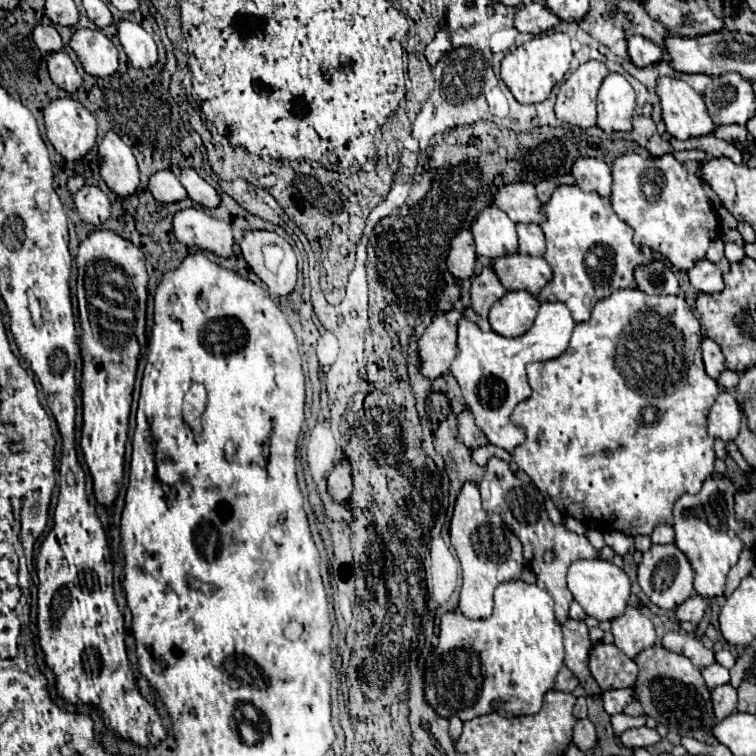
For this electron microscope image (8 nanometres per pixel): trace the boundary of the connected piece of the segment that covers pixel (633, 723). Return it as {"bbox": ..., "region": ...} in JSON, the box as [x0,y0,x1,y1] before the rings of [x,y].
{"bbox":[611,713,646,746],"region":[[[619,713],[611,716],[611,724],[616,743],[621,746],[621,744],[619,743],[619,736],[629,728],[644,726],[646,723],[646,718],[646,715],[631,717],[629,715],[626,715],[625,713]]]}

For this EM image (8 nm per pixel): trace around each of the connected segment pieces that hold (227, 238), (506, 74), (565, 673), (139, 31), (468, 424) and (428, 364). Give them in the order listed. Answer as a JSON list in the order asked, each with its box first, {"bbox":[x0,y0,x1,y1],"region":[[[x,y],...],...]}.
[{"bbox":[174,207,232,257],"region":[[[188,207],[174,215],[174,235],[184,245],[196,245],[220,257],[232,255],[232,231],[228,223],[210,217],[206,211]]]},{"bbox":[502,33,572,103],"region":[[[552,33],[542,37],[532,37],[530,41],[516,47],[502,59],[502,81],[512,91],[518,103],[540,103],[546,101],[554,85],[564,81],[564,75],[572,61],[572,47],[570,37],[566,33]]]},{"bbox":[554,667,578,693],"region":[[[562,667],[558,677],[556,677],[556,683],[554,683],[554,689],[556,691],[564,691],[564,693],[570,693],[574,691],[578,685],[578,679],[572,675],[572,671],[568,667]]]},{"bbox":[118,21,158,69],"region":[[[120,21],[118,23],[118,39],[130,59],[130,63],[136,69],[148,69],[156,65],[158,53],[156,53],[156,43],[150,33],[142,29],[140,23],[136,21]]]},{"bbox":[458,407,488,449],"region":[[[468,407],[462,409],[462,413],[458,415],[458,439],[468,449],[478,449],[482,445],[488,445],[486,435],[480,431],[480,427],[476,427],[476,421],[472,419],[472,411],[468,411]]]},{"bbox":[418,309,462,381],"region":[[[454,309],[438,313],[418,339],[418,369],[424,377],[434,381],[448,373],[450,363],[456,357],[456,325],[460,317],[462,313]]]}]

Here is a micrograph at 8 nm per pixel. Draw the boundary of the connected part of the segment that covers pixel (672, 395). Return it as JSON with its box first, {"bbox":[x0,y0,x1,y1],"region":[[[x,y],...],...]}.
{"bbox":[512,289,720,535],"region":[[[620,289],[614,291],[610,297],[602,299],[600,303],[596,303],[590,321],[578,323],[574,327],[570,345],[560,357],[528,365],[528,381],[532,385],[532,395],[528,401],[520,403],[512,413],[512,421],[526,429],[526,443],[520,449],[514,449],[512,457],[520,467],[520,471],[524,471],[540,491],[550,495],[550,499],[554,501],[554,505],[564,517],[574,517],[582,521],[588,529],[598,529],[602,533],[620,531],[626,535],[650,535],[652,529],[660,523],[672,525],[672,507],[676,499],[680,499],[680,495],[684,493],[696,495],[702,489],[704,479],[708,479],[708,475],[714,473],[716,453],[714,453],[714,439],[710,439],[706,433],[706,417],[708,417],[708,407],[712,407],[720,389],[716,381],[708,377],[704,371],[700,341],[702,341],[700,323],[690,311],[682,295],[656,297],[656,295],[644,295],[638,289]]]}

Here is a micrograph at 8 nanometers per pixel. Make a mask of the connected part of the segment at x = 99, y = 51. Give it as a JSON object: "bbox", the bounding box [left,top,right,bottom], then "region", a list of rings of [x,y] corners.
{"bbox":[70,29,118,77],"region":[[[78,29],[70,39],[70,47],[82,69],[92,77],[108,77],[118,69],[118,49],[100,29]]]}

